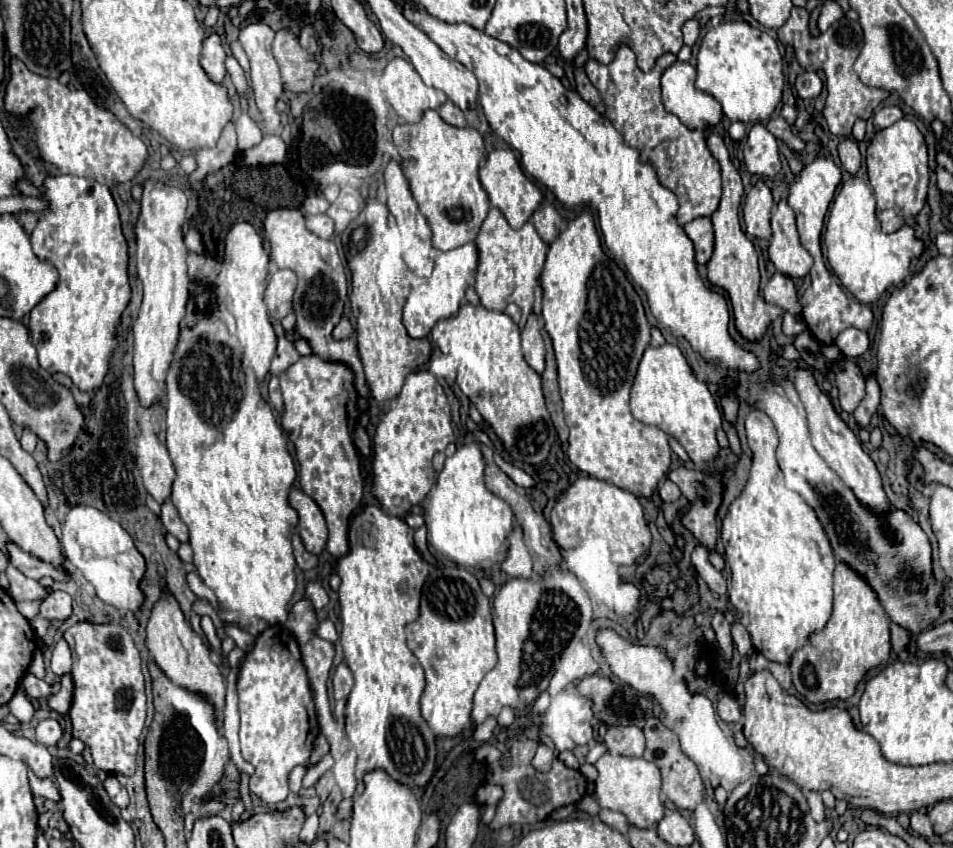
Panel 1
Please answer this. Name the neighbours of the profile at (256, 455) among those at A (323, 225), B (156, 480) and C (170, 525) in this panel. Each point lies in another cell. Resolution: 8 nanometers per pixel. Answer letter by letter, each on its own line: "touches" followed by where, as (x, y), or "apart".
A: apart
B: touches (174, 470)
C: touches (181, 518)

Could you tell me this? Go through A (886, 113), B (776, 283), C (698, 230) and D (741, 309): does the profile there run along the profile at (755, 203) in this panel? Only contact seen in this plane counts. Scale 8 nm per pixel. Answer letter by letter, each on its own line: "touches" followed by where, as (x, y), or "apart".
A: apart
B: apart
C: apart
D: touches (746, 234)

